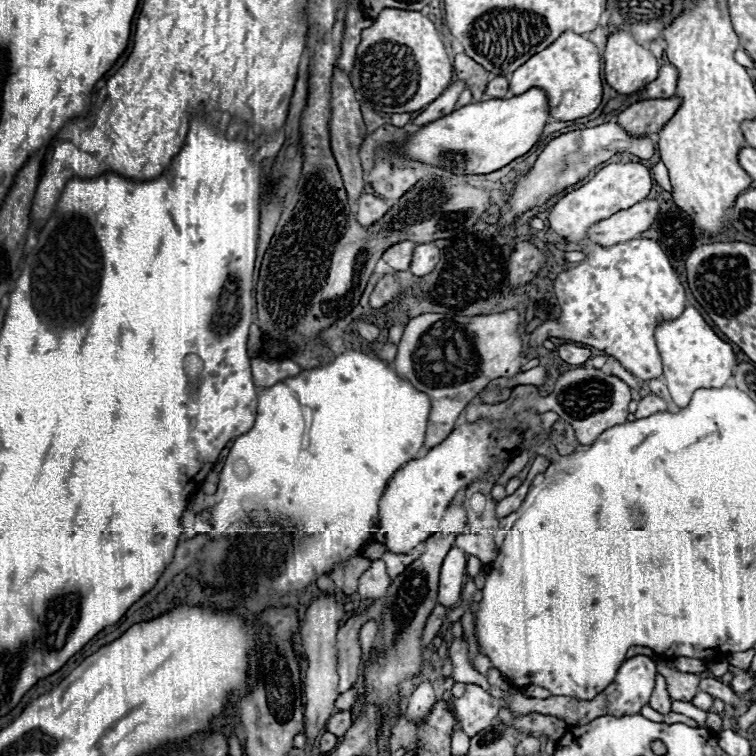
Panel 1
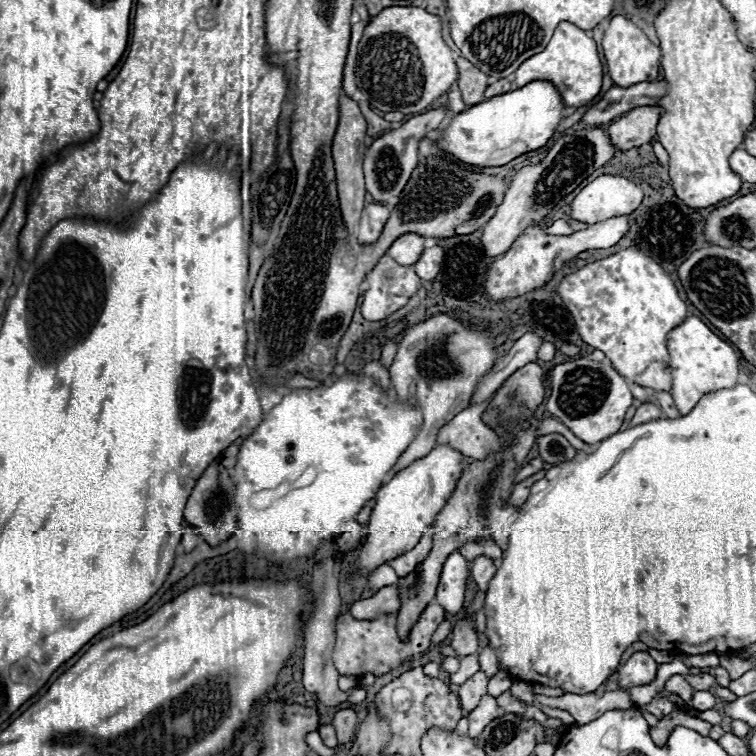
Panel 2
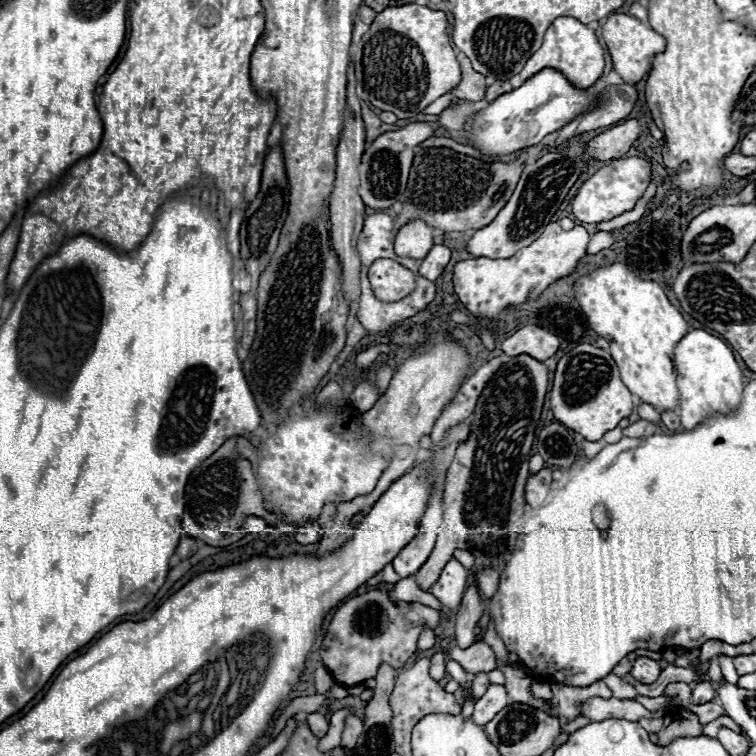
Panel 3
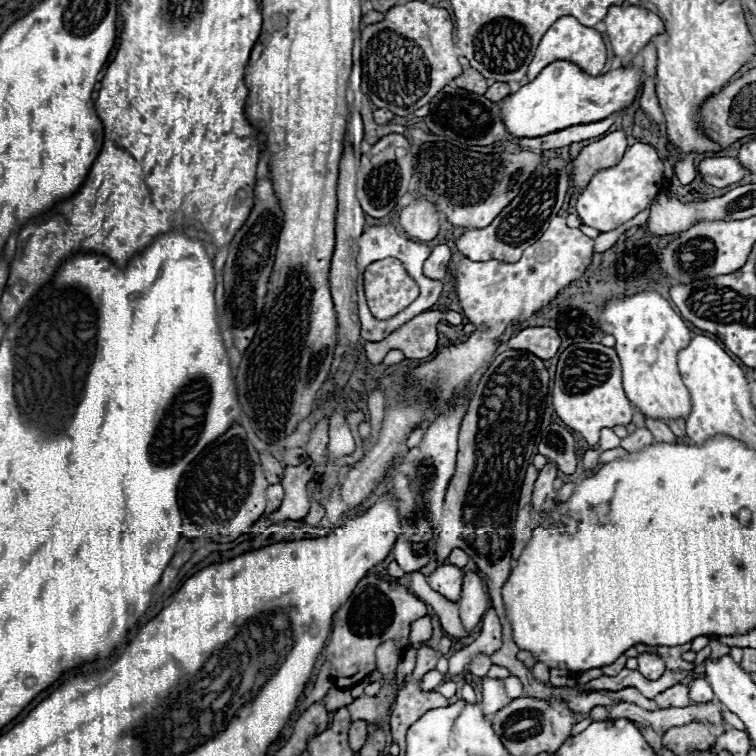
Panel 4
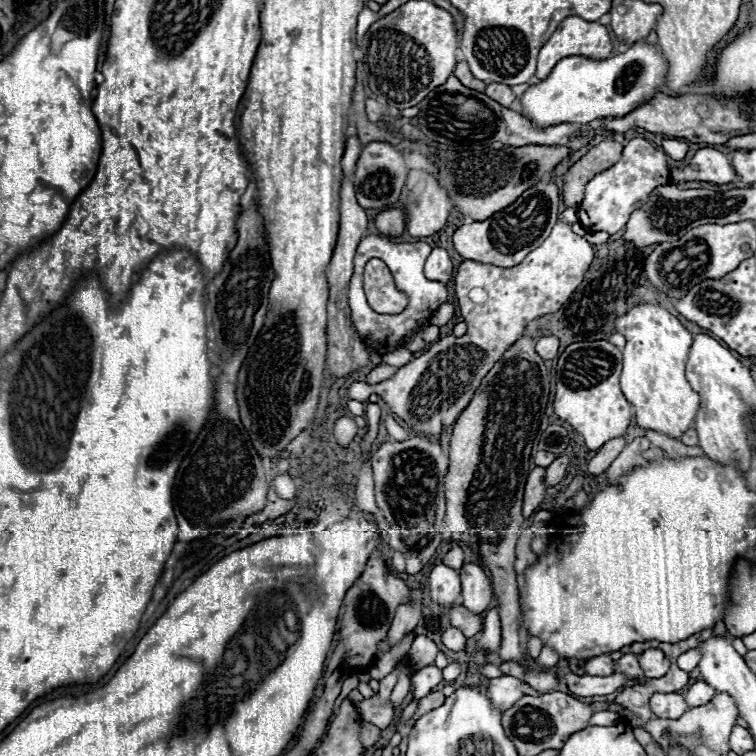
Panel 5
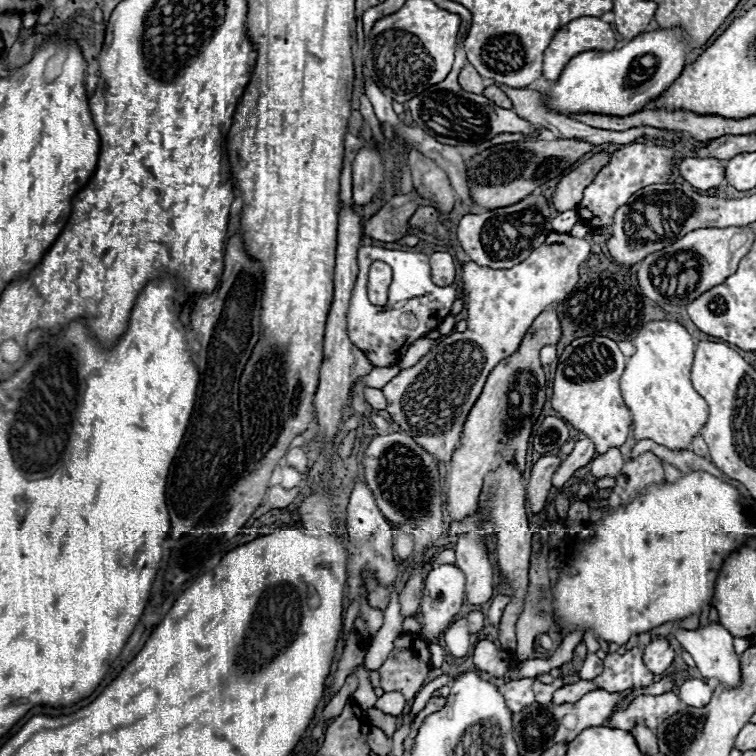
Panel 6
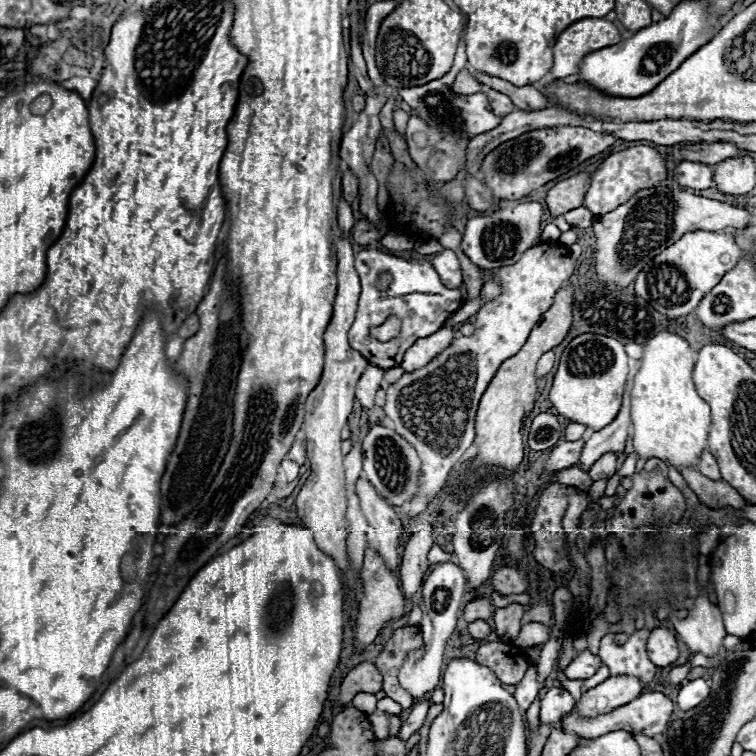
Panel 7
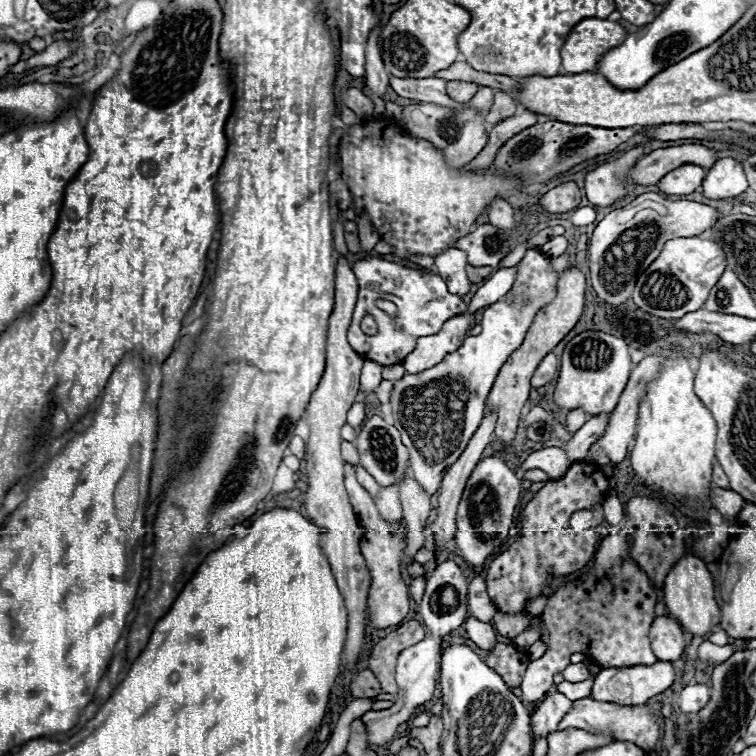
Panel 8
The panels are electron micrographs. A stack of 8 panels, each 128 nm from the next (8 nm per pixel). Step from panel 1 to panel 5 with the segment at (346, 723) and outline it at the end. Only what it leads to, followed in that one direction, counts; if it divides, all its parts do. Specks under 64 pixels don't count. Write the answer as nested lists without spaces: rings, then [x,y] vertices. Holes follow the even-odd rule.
[[[360,722],[360,742],[362,742],[362,746],[372,746],[376,740],[378,740],[378,736],[380,736],[380,730],[374,726],[374,724],[370,724],[370,722]]]

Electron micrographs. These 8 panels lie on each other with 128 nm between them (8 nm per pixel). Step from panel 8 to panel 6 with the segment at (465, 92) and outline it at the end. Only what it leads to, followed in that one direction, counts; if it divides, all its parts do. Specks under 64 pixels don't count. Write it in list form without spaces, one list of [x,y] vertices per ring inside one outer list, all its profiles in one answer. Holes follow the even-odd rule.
[[[466,64],[462,70],[460,70],[460,86],[466,90],[466,92],[476,92],[476,94],[482,94],[484,92],[484,82],[482,82],[482,76],[470,66]]]

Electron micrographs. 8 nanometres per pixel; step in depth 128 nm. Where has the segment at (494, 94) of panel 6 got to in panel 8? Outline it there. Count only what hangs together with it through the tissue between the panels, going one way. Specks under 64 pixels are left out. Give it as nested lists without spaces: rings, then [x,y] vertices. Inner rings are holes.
[[[498,92],[498,94],[494,96],[494,104],[492,104],[486,120],[488,120],[490,124],[498,124],[498,122],[514,116],[516,112],[518,112],[518,102],[516,102],[510,94]]]

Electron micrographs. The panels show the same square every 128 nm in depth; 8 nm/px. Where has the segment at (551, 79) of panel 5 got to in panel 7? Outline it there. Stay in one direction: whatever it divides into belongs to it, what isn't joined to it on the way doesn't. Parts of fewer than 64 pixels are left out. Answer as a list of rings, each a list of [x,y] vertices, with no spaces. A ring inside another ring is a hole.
[[[680,2],[674,12],[652,24],[650,28],[638,30],[626,42],[618,42],[614,46],[606,46],[586,54],[580,62],[580,70],[576,74],[578,82],[586,82],[602,94],[616,98],[638,98],[652,92],[666,76],[670,76],[688,56],[692,56],[700,46],[704,46],[714,34],[716,24],[708,24],[710,14],[706,12],[704,2]],[[652,58],[656,62],[656,70],[650,72],[644,68],[644,60]]]

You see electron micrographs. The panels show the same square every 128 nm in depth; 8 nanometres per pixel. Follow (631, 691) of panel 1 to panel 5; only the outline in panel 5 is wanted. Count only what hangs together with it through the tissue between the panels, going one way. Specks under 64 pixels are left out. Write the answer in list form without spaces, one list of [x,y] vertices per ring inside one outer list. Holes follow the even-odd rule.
[[[650,648],[650,650],[642,652],[642,654],[638,656],[638,660],[640,660],[640,666],[642,666],[646,678],[660,678],[660,676],[664,676],[664,674],[668,672],[668,668],[670,668],[670,660],[668,660],[666,654],[664,654],[662,650],[658,650],[658,648]]]

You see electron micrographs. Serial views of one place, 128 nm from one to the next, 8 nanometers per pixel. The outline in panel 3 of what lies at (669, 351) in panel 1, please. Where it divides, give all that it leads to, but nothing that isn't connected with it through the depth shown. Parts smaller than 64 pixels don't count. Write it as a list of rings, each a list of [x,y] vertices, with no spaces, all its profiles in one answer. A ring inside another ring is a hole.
[[[690,328],[674,348],[674,366],[680,390],[678,412],[684,428],[694,428],[706,416],[730,412],[736,404],[740,404],[740,390],[744,390],[742,372],[732,350],[722,338],[712,336],[702,328]]]

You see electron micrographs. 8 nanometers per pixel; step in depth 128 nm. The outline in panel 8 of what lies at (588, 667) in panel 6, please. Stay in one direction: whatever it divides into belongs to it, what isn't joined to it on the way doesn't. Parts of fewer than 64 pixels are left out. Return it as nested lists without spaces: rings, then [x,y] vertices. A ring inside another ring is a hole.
[[[578,662],[578,664],[570,664],[566,670],[564,670],[564,680],[568,682],[582,682],[588,678],[588,668],[584,662]]]

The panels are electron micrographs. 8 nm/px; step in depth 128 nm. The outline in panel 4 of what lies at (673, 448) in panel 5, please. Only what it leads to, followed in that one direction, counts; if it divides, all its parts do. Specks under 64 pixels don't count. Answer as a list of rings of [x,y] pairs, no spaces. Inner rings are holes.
[[[644,418],[644,420],[646,420],[646,428],[654,434],[656,442],[668,442],[668,444],[676,442],[676,436],[662,420],[656,420],[656,418]]]

